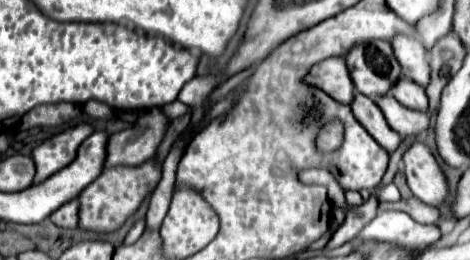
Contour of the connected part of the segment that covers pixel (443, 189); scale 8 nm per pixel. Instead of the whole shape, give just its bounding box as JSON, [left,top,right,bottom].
[403,142,449,208]

